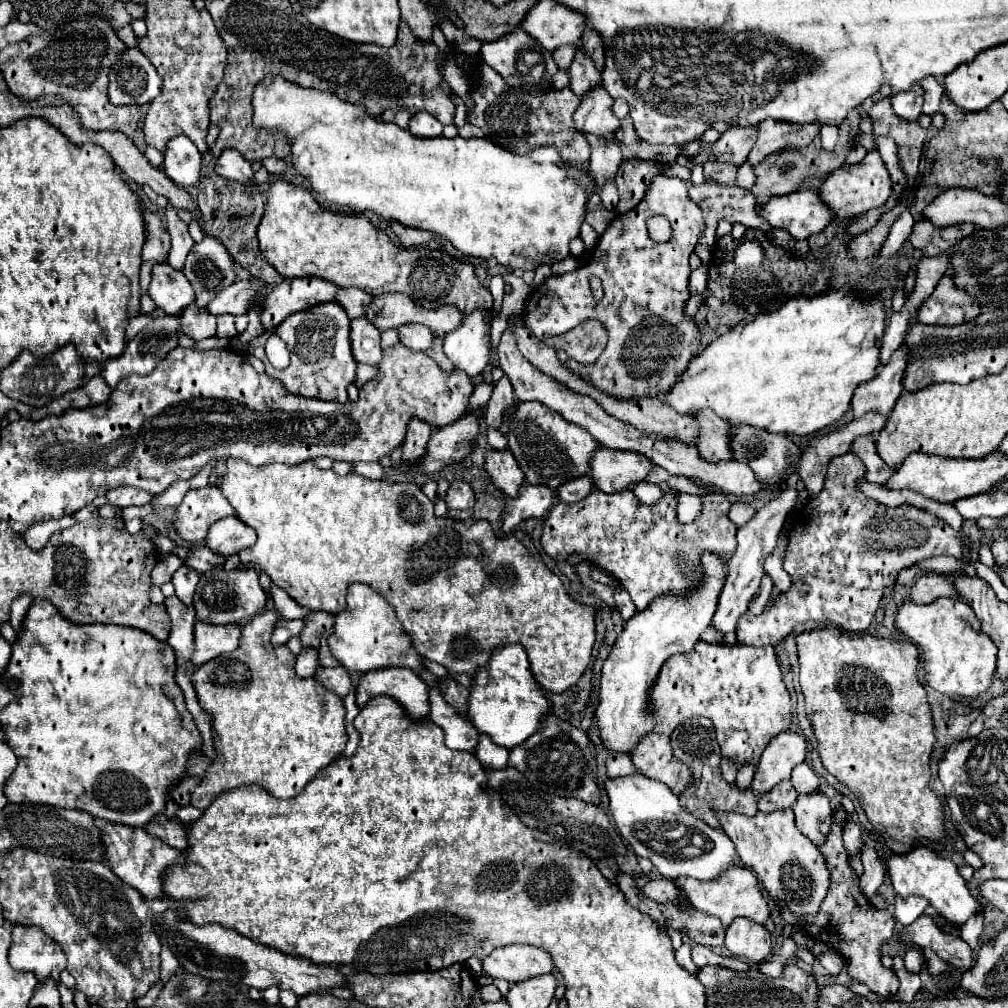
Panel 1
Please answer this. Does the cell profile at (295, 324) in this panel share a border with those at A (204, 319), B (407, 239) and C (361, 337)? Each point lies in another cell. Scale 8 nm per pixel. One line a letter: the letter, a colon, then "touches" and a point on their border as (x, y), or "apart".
A: apart
B: apart
C: touches (349, 342)

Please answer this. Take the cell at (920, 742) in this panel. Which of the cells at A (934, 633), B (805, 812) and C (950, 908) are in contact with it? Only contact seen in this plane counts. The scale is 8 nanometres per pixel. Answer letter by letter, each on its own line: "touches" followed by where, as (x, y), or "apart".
A: touches (915, 646)
B: apart
C: touches (906, 852)

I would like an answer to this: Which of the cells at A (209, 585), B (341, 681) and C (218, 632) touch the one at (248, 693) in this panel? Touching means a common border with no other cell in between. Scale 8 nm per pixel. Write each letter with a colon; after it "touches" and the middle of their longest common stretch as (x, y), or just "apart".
A: touches (255, 616)
B: touches (326, 688)
C: touches (225, 653)

